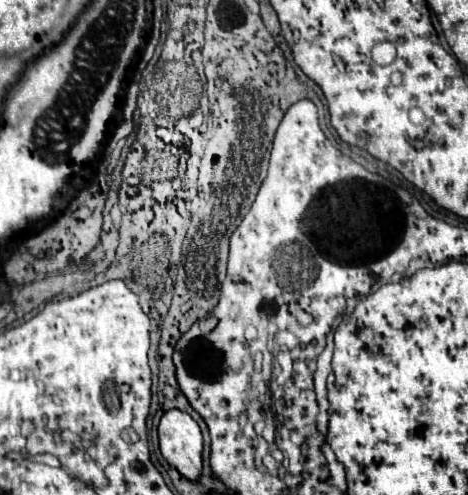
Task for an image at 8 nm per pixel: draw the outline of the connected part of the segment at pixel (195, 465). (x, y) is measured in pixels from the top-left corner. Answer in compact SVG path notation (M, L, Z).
M173 408L163 414L159 422L159 450L169 466L175 466L185 478L199 478L203 436L199 424L187 412Z

